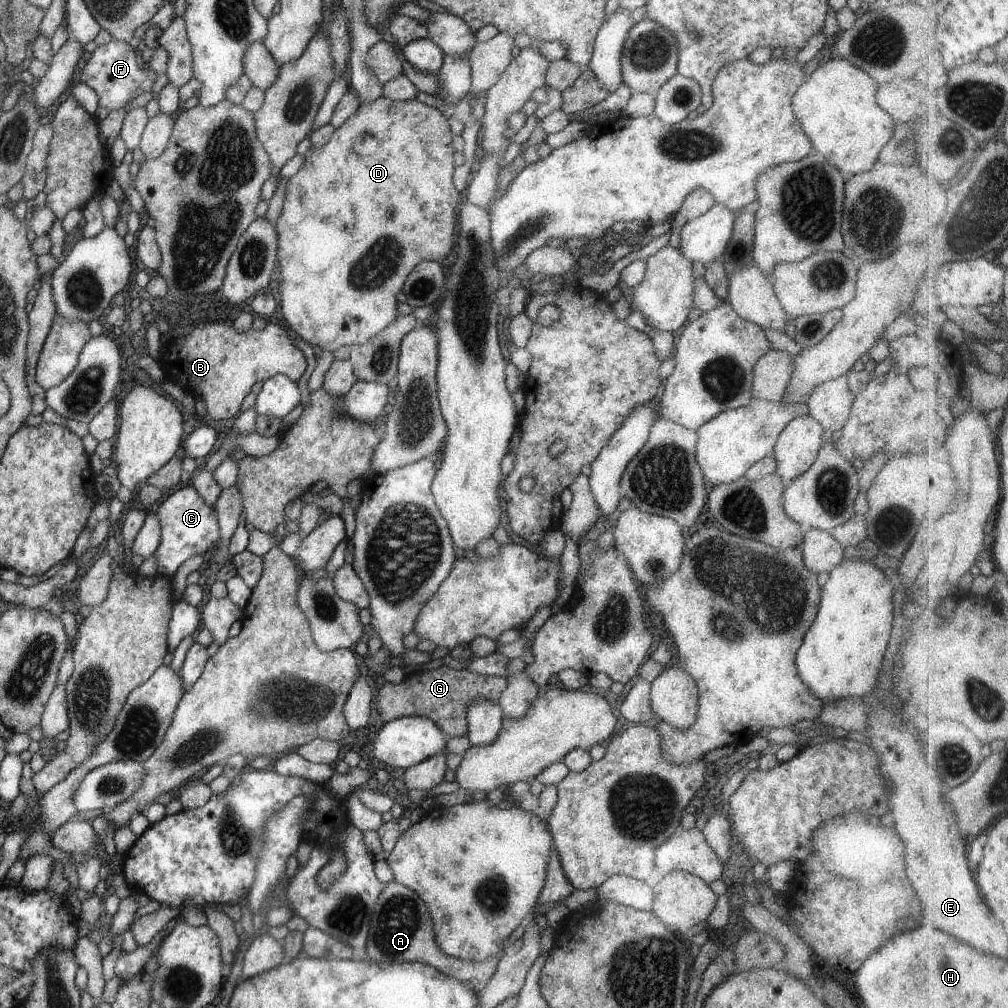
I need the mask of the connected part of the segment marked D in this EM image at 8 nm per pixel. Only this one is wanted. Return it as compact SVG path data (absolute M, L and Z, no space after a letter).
M383 96L377 97L373 102L361 103L347 120L333 130L329 140L314 148L305 157L297 172L288 178L282 211L276 219L276 260L279 262L278 277L281 282L279 290L279 308L289 328L298 334L310 346L319 346L322 351L337 350L340 346L363 344L374 334L383 330L397 317L397 301L395 295L405 282L405 278L418 262L440 262L450 251L455 242L456 222L463 198L453 186L452 172L454 165L454 150L451 148L451 137L448 120L441 111L417 100L392 101Z

